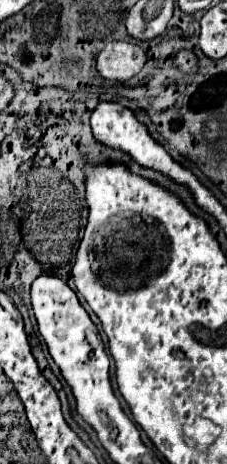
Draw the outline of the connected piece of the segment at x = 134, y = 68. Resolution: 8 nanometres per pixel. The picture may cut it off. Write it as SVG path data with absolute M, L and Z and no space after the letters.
M111 41L97 57L97 69L101 77L127 81L135 77L147 63L147 53L133 41Z

